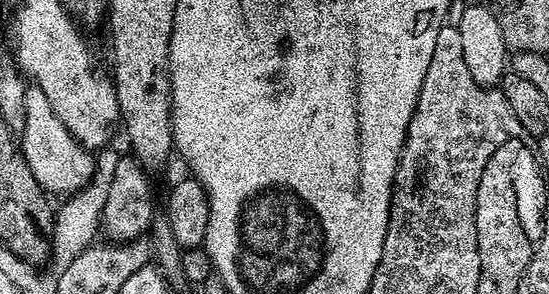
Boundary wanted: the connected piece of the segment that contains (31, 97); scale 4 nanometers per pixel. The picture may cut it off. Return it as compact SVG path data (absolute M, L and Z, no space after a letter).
M31 86L25 94L25 126L21 133L21 147L25 162L29 162L29 170L33 170L33 178L52 197L68 198L80 192L91 180L95 172L95 156L69 134L65 122L57 118L49 98L45 98L45 90Z

